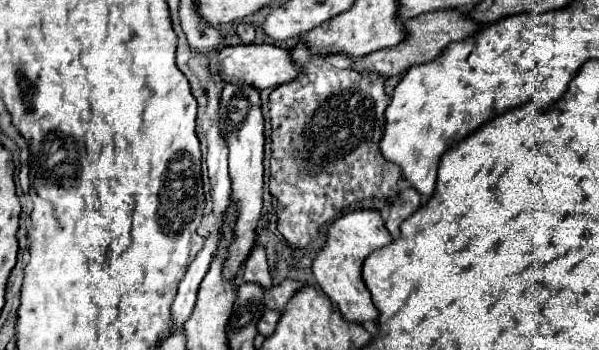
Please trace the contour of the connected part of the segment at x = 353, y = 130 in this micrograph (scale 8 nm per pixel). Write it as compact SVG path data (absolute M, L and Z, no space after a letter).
M303 43L293 51L293 61L303 69L303 77L287 81L269 93L271 115L271 169L269 191L277 199L277 229L291 247L305 247L319 233L323 233L345 209L369 197L391 197L397 189L401 169L383 159L379 143L385 129L385 109L389 97L385 95L383 77L371 73L361 75L353 71L353 61L347 55L313 55Z

